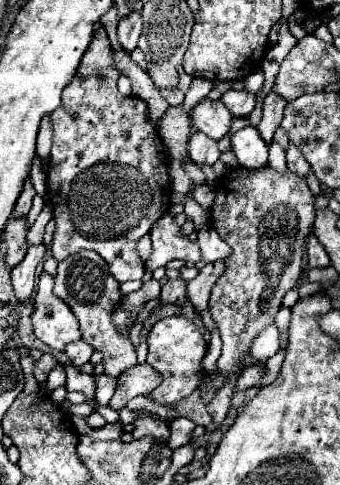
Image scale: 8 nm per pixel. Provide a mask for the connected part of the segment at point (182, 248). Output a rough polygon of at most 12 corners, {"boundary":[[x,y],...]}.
{"boundary":[[165,214],[149,230],[153,252],[147,268],[169,260],[201,262],[199,244],[181,234]]}

